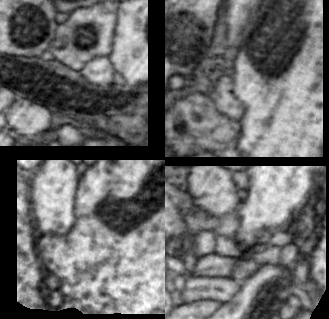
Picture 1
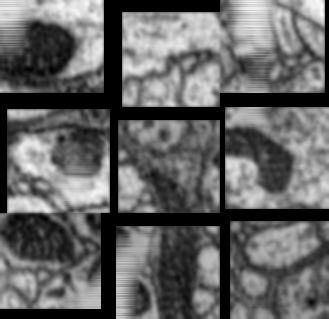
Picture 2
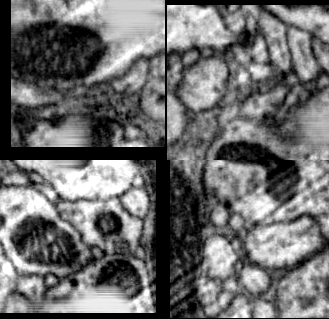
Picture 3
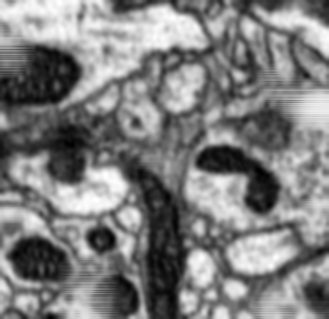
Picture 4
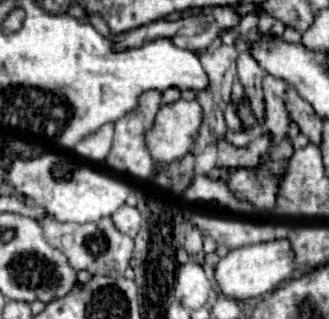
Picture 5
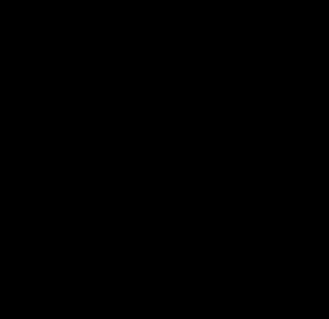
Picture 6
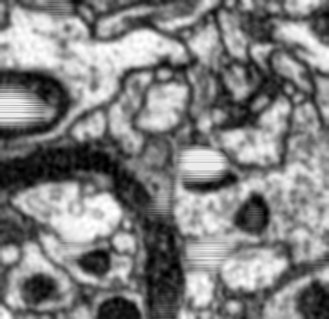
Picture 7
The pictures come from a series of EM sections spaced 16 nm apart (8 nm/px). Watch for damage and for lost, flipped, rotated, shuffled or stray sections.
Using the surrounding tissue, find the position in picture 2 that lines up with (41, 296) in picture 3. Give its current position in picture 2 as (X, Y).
(34, 290)

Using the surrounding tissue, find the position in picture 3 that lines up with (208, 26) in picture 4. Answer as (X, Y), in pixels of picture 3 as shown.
(228, 22)

